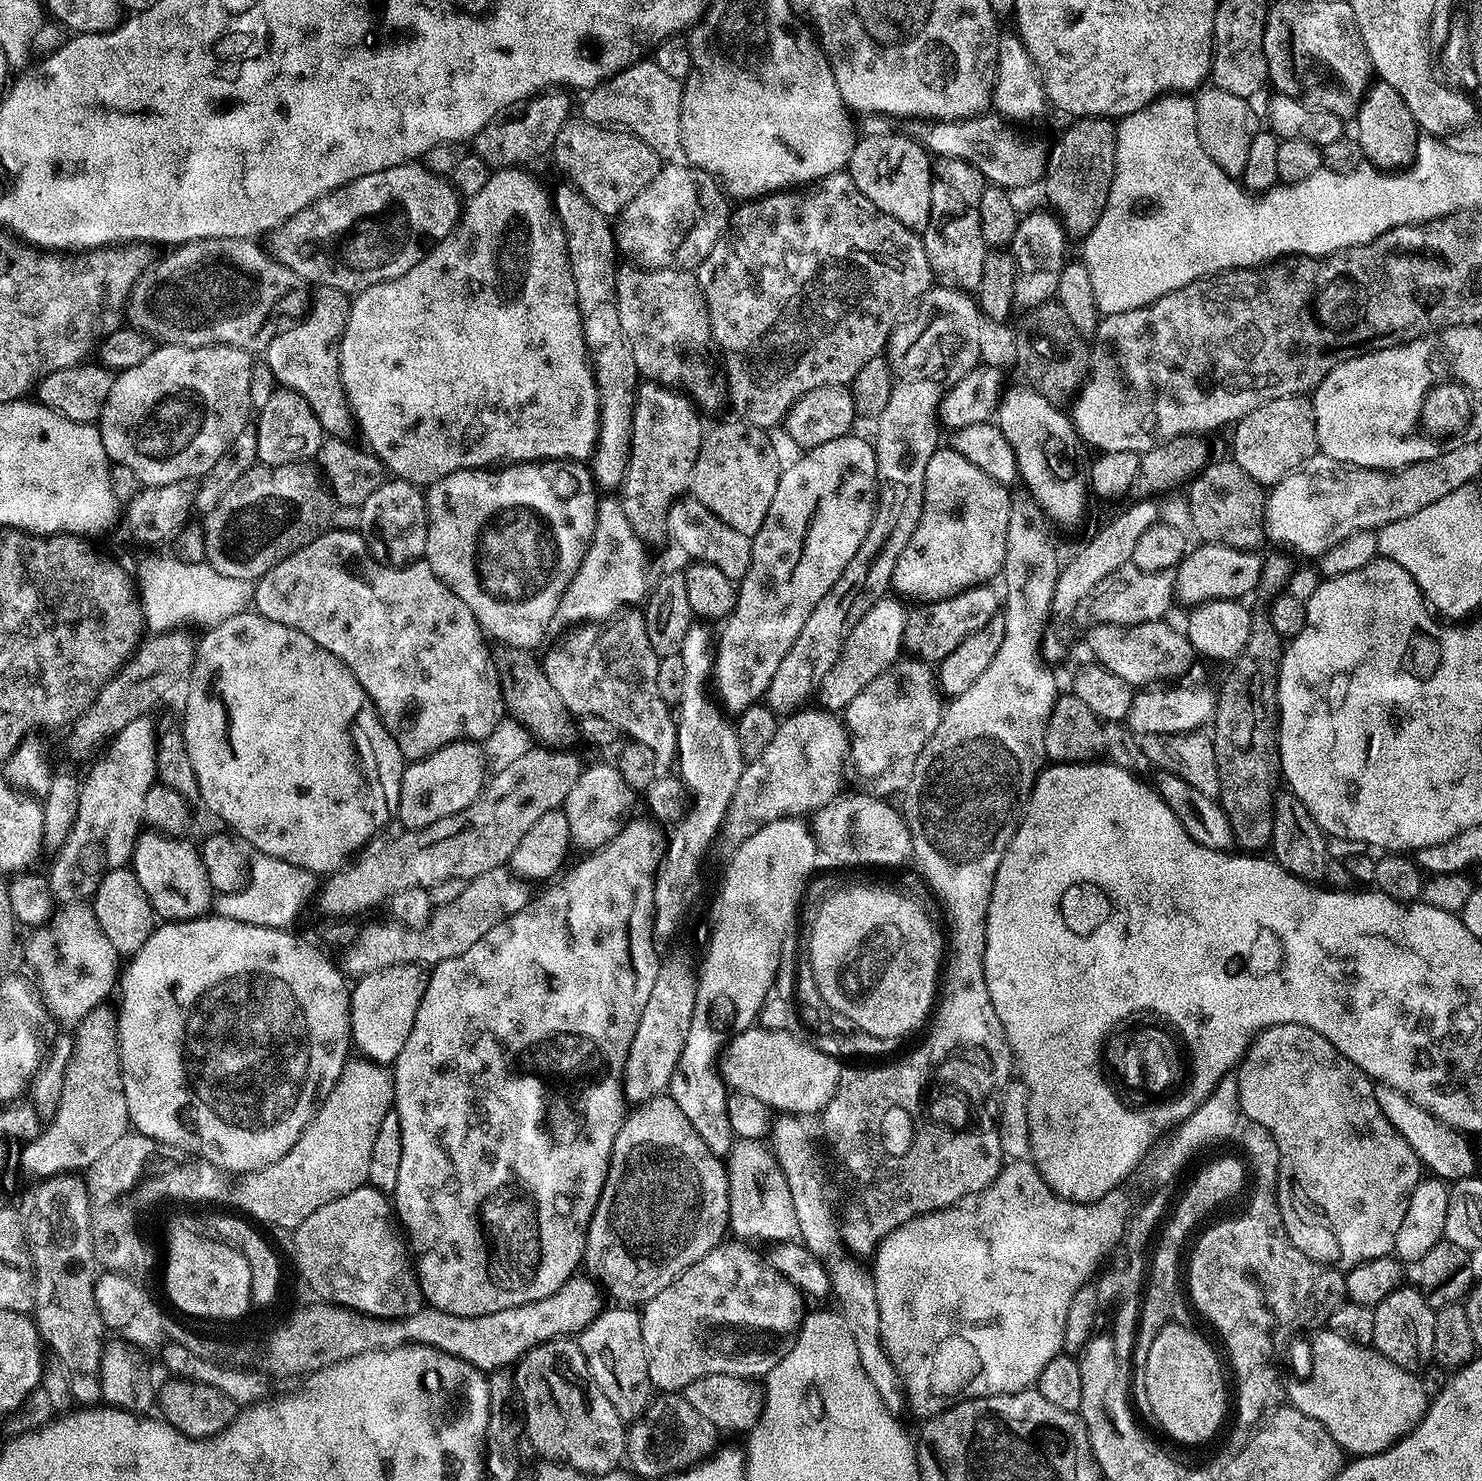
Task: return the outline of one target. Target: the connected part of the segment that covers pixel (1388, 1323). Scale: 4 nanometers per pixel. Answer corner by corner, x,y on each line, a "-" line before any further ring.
1415,1286
1393,1290
1374,1309
1374,1338
1371,1347
1407,1372
1419,1373
1433,1363
1434,1318
1436,1313

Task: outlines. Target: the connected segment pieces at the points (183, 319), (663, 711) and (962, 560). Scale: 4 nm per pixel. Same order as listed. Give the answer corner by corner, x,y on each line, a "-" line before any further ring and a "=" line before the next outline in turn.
208,238
193,240
191,244
182,244
169,251
172,253
165,260
157,264
155,261
136,280
126,305
127,323
164,344
184,344
187,348
225,344
249,354
263,353
278,333
291,328
304,315
310,304
310,292
307,287
295,288
288,284
288,268
256,244
259,243
255,239
=
628,610
617,615
605,628
592,628
596,626
580,626
576,632
561,648
552,648
548,657
543,657
542,669
548,676
548,682
562,698
565,708
573,717
579,718
586,715
597,715
606,718
621,733
624,732
629,741
637,740
642,746
650,746
654,750
654,758
661,769
668,770
673,767
677,759
676,750
676,722
673,709
658,694
658,666
660,657
653,648
648,647
646,638
646,622
643,611
=
950,446
937,447
936,452
926,466
926,486
924,487
922,518
918,522
914,534
910,534
910,542
906,542
906,550
902,550
902,554
898,554
898,562
894,566
891,587
893,589
897,588
901,593
896,592
899,593
901,597
907,598
906,596
913,596
916,602
931,602
933,600
945,600
951,596
957,596
958,593
964,592
967,588
987,585
989,582
992,582
995,576
997,579
1004,571
1004,559
1006,558
1006,525
1010,522
1011,505
1012,496
1010,495
1009,489
994,478
990,478
990,474
986,474
986,470
974,466
974,462
970,462
970,458
962,458
962,454
958,454

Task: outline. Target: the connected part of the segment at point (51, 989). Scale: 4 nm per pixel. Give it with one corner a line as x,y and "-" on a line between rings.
79,900
63,905
55,913
55,924
52,952
32,952
28,956
28,964
32,967
31,975
35,977
40,999
49,1013
57,1021
65,1020
72,1026
90,1014
90,1010
99,1007
111,990
113,993
122,968
122,956
114,950
114,946
110,946
110,938
106,938
102,926
98,926
91,903

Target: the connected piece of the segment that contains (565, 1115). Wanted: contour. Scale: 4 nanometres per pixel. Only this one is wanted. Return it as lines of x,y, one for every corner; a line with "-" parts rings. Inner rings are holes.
629,819
617,832
615,838
609,840
603,848
593,854
585,855
588,857
580,861
574,868
570,870
568,868
559,877
559,880
561,879
560,884
556,884
557,882
551,883
548,886
551,887
546,892
542,893
541,896
539,893
525,908
518,910
518,914
505,916
503,920
498,922
498,926
494,926
494,930
486,930
486,934
482,934
482,938
478,938
478,942
474,942
474,946
470,946
470,950
466,950
466,954
458,954
458,958
441,960
439,964
431,969
428,976
428,985
425,986
422,994
422,1002
418,1002
418,1014
414,1014
414,1026
410,1026
410,1038
406,1038
406,1046
402,1046
398,1058
394,1061
394,1071
391,1073
394,1110
398,1114
398,1122
402,1126
402,1162
398,1169
398,1186
394,1193
394,1212
402,1225
403,1231
406,1233
406,1243
411,1255
414,1257
416,1284
418,1289
420,1288
421,1294
428,1299
427,1303
431,1307
449,1312
455,1316
485,1316
507,1308
518,1308
523,1304
529,1304
554,1294
563,1284
572,1279
574,1273
579,1269
576,1267
581,1267
586,1247
588,1224
592,1220
604,1180
608,1177
608,1163
614,1146
614,1138
626,1119
626,1111
624,1112
626,1101
622,1087
624,1063
630,1054
630,1042
634,1042
638,1022
642,1022
642,1010
646,1010
646,1002
650,1002
654,982
658,978
662,967
661,963
658,962
656,954
658,940
654,935
654,913
656,911
654,886
656,885
656,869
660,866
660,857
663,856
666,847
666,832
659,828
661,825
655,819
647,819

